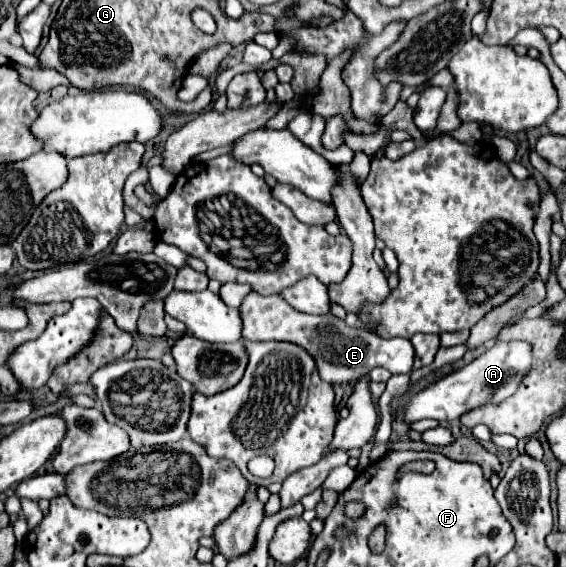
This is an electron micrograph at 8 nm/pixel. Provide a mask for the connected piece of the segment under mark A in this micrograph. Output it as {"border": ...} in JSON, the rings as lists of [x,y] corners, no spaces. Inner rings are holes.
{"border":[[[510,341],[510,343],[496,343],[486,353],[476,357],[472,363],[464,365],[462,369],[450,373],[448,377],[440,379],[438,383],[422,389],[420,393],[412,395],[402,407],[402,419],[406,425],[412,425],[420,419],[438,419],[438,421],[452,421],[458,419],[462,413],[480,407],[484,403],[498,403],[510,397],[522,377],[528,373],[532,363],[530,345],[524,341]]]}

